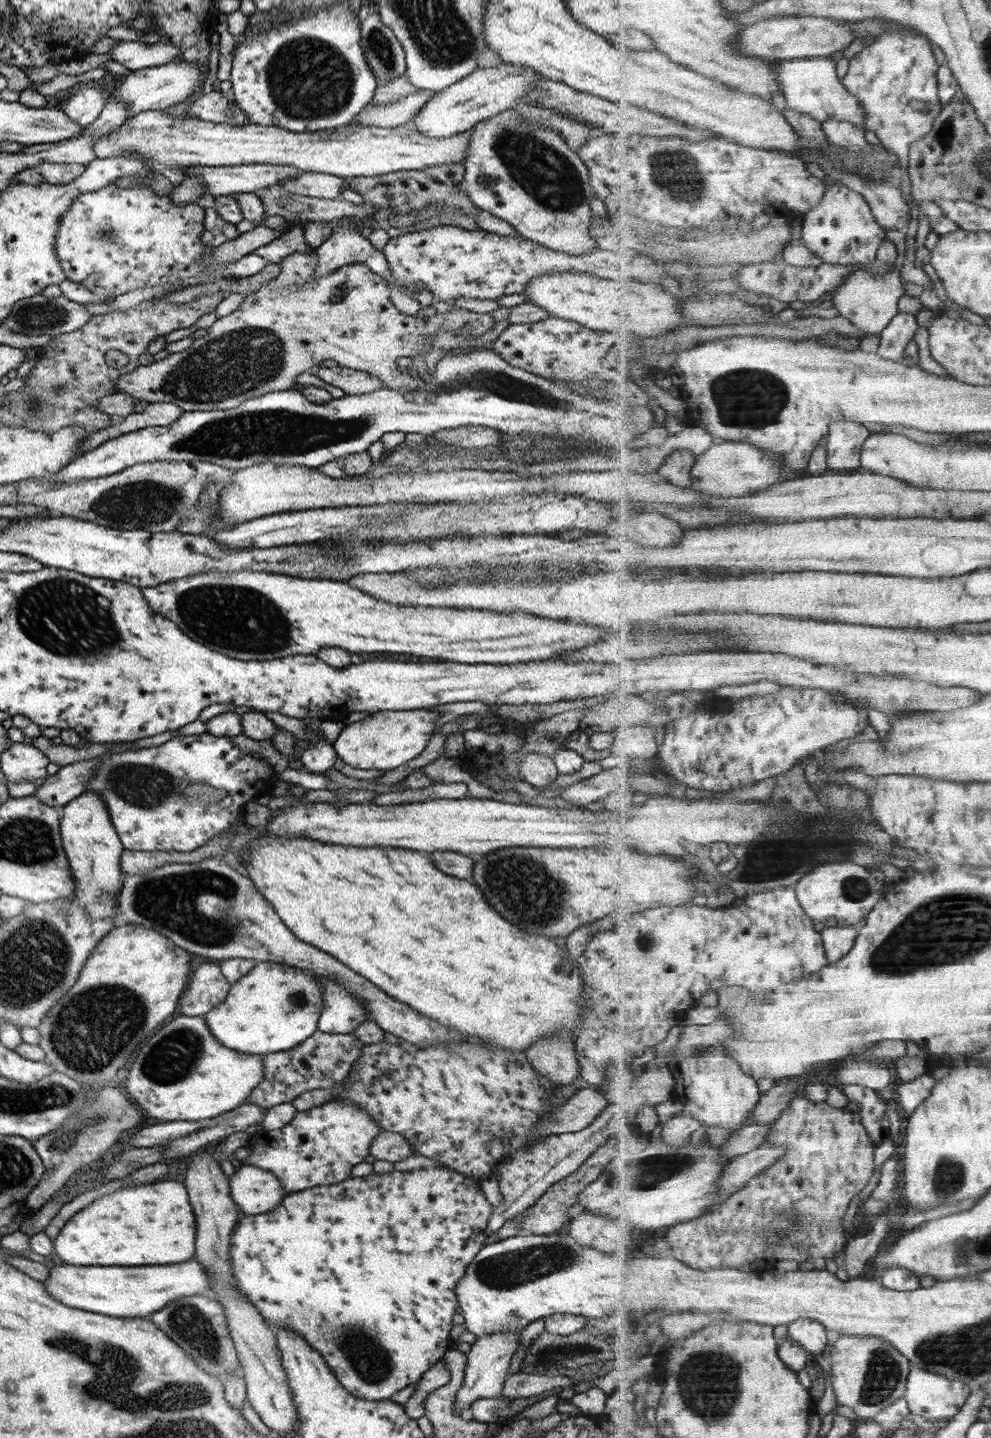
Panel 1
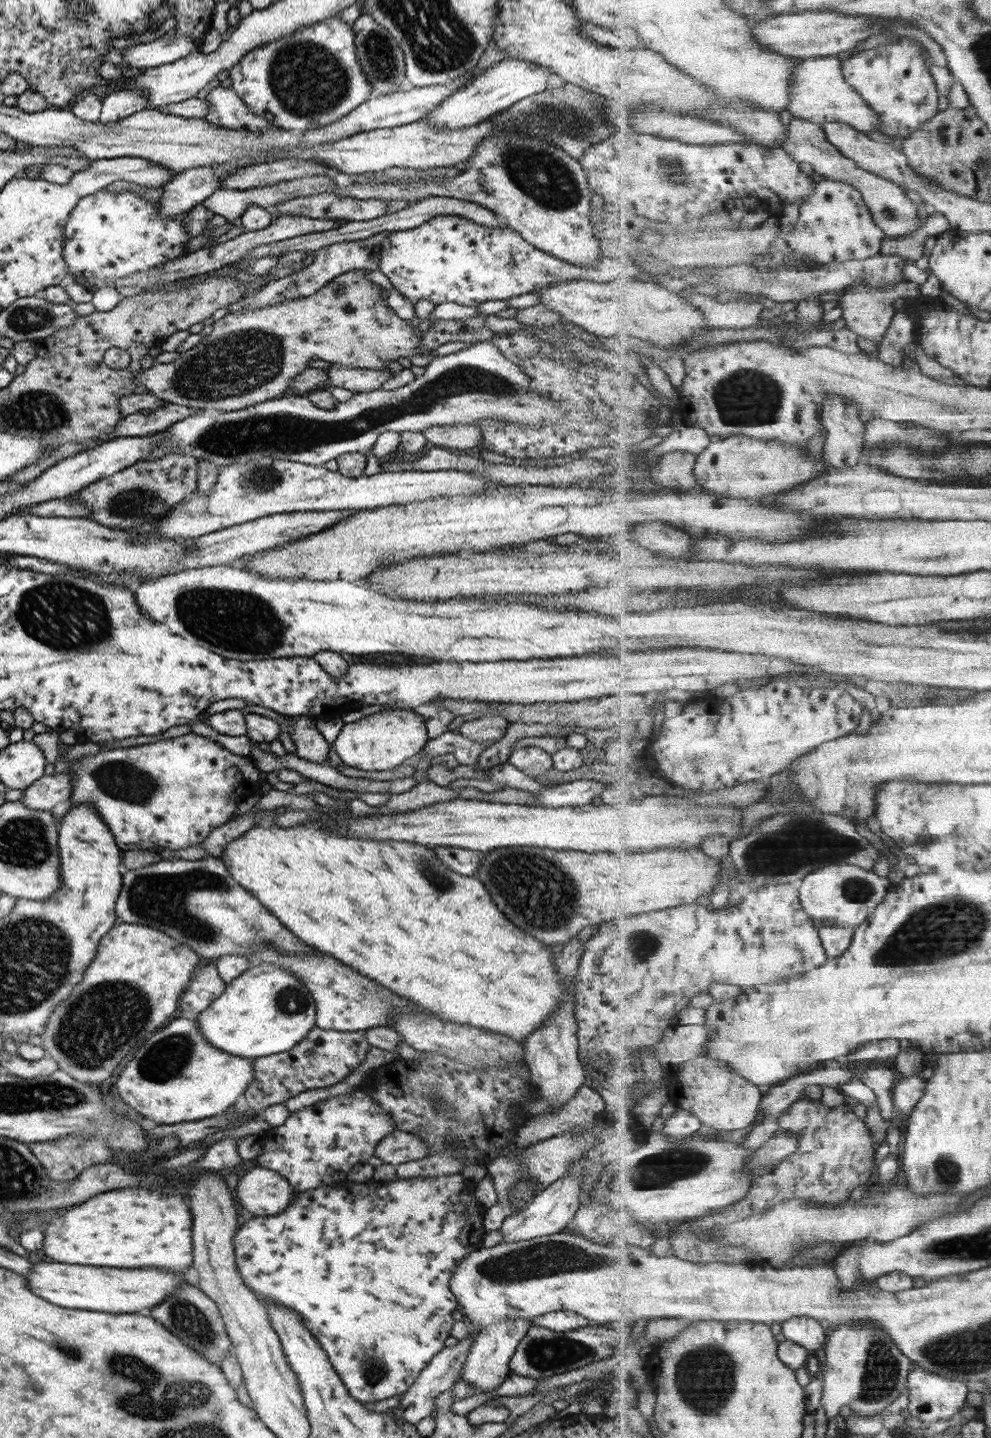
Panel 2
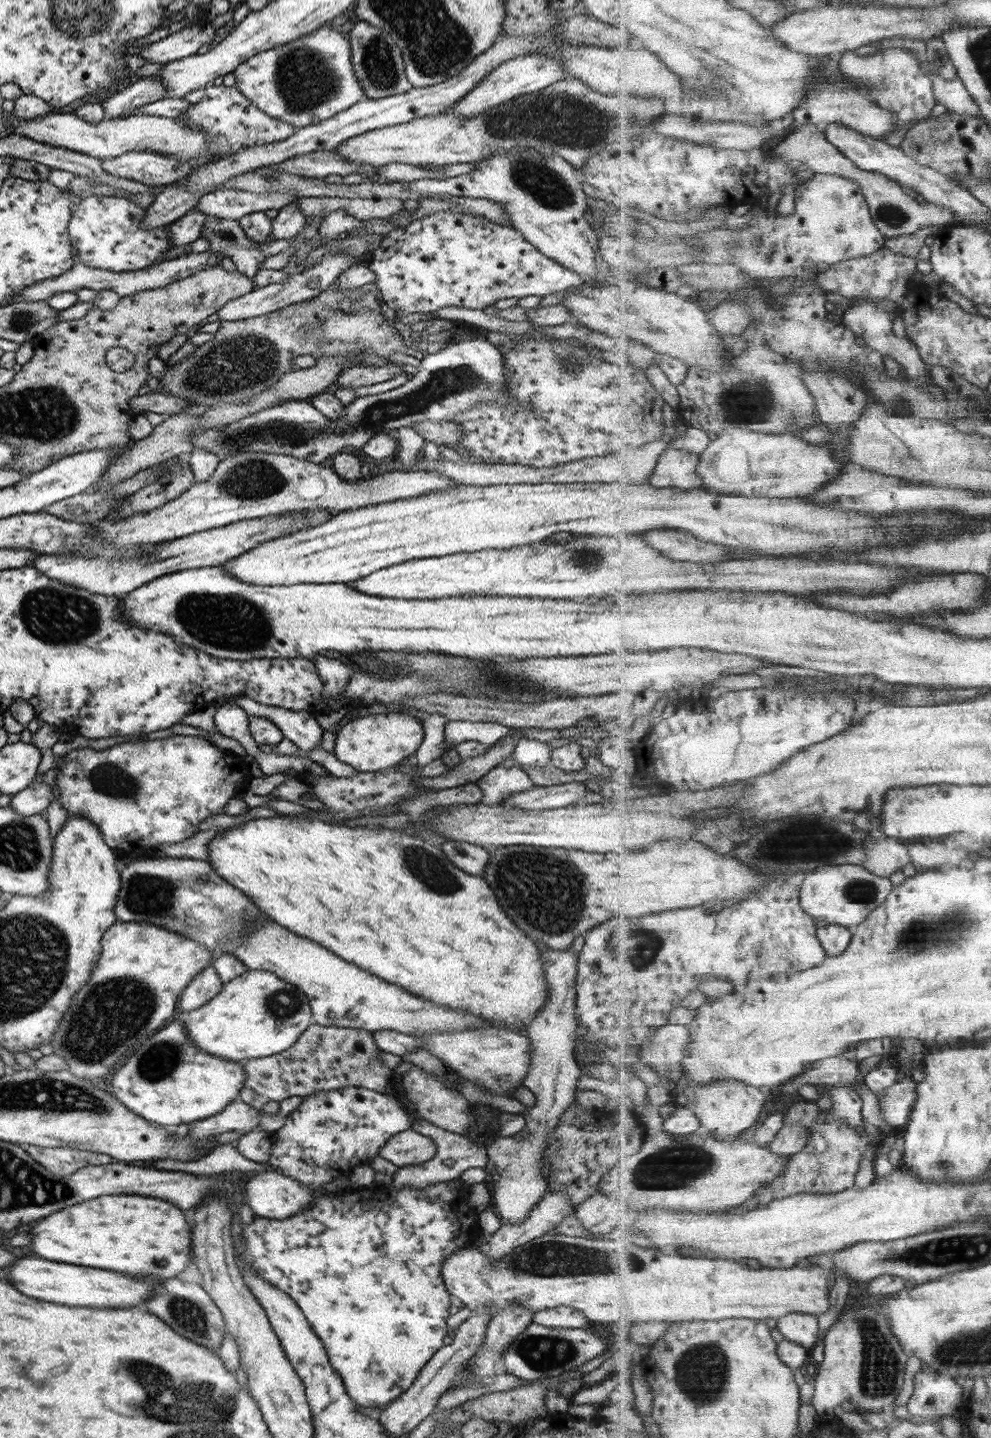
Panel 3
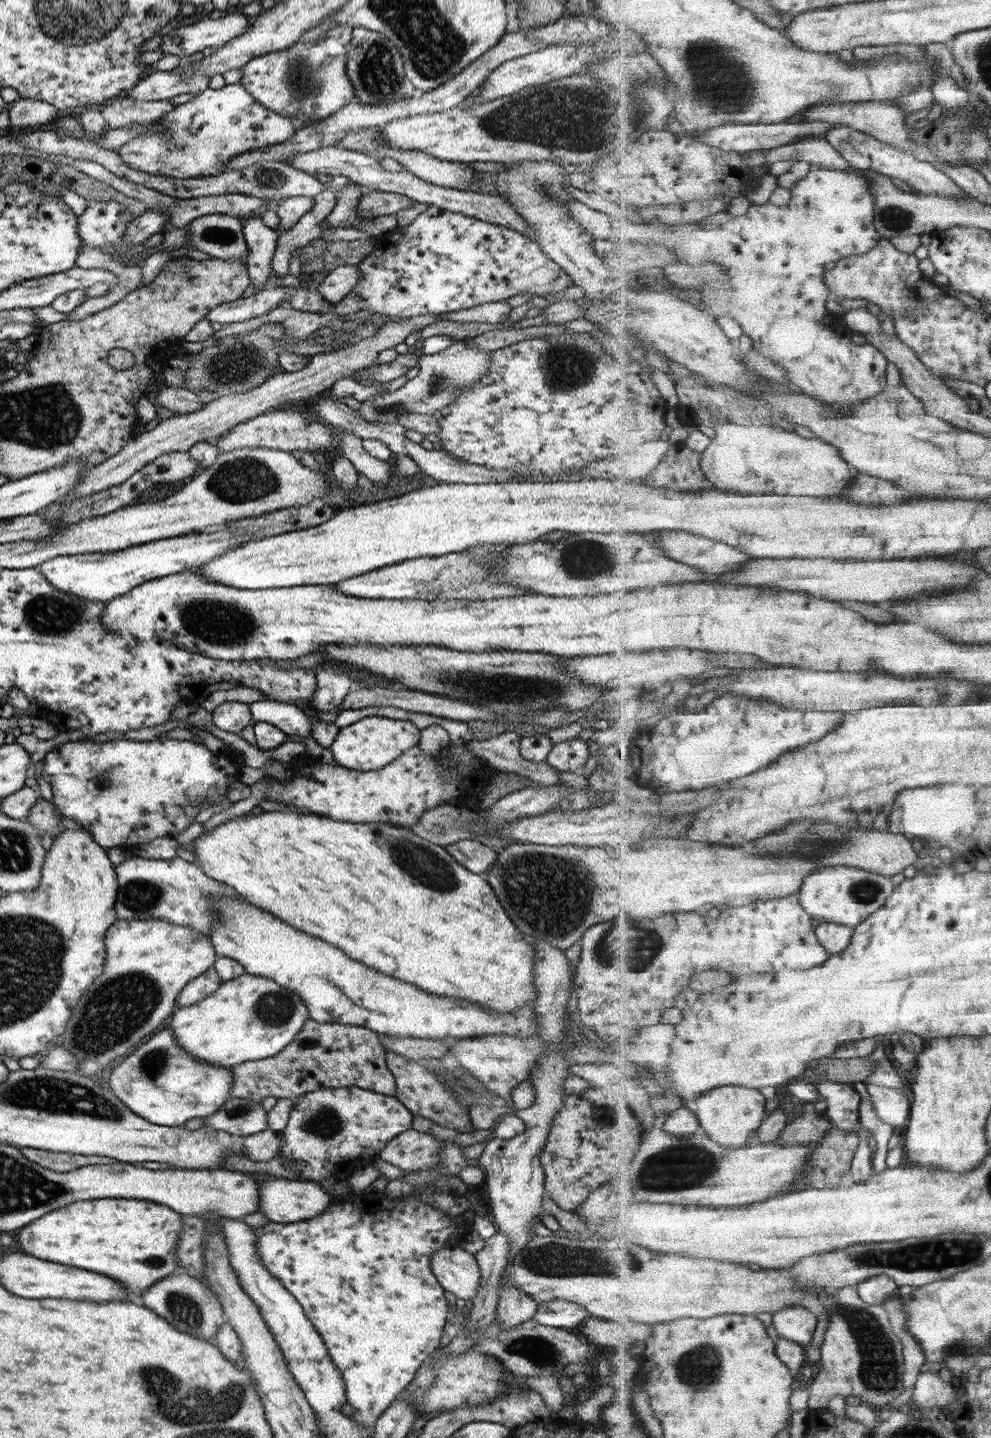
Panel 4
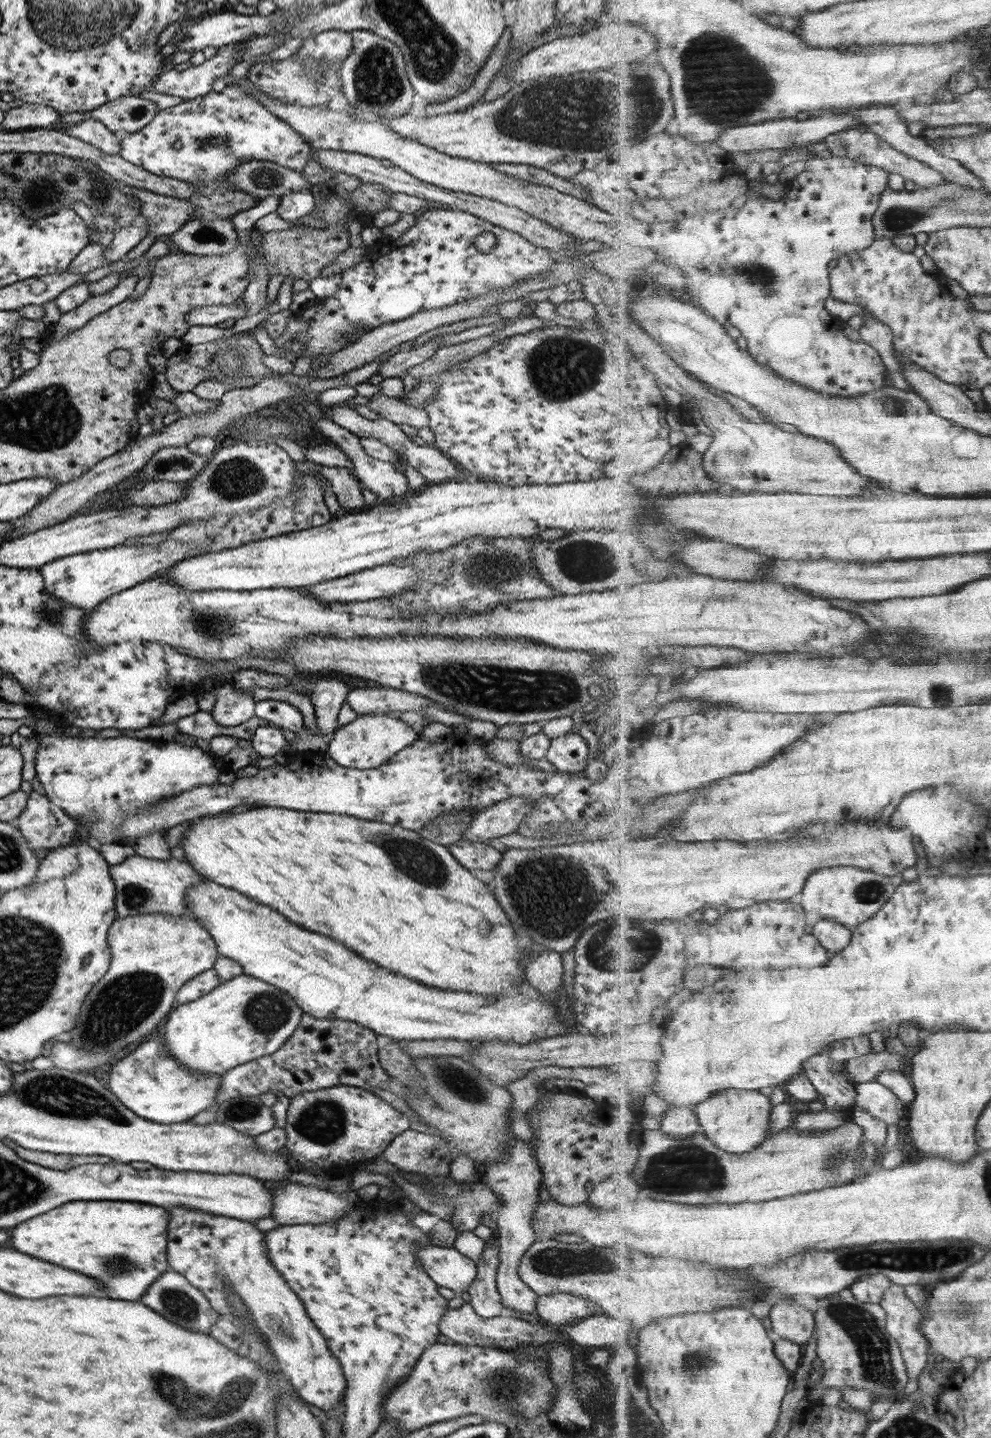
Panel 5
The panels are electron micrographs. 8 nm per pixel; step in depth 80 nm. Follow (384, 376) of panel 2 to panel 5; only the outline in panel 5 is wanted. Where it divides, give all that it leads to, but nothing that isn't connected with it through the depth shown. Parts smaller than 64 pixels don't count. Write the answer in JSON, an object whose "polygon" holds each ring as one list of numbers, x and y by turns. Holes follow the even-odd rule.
{"polygon":[[434,337,430,338,432,339,431,342,427,343,426,341,419,348,411,347,403,351,400,350,390,357,385,358,380,364,379,370,376,372,376,374,379,373,383,379,393,378,394,376,399,376,408,368,421,364,421,362,433,356,435,352,433,338]]}

